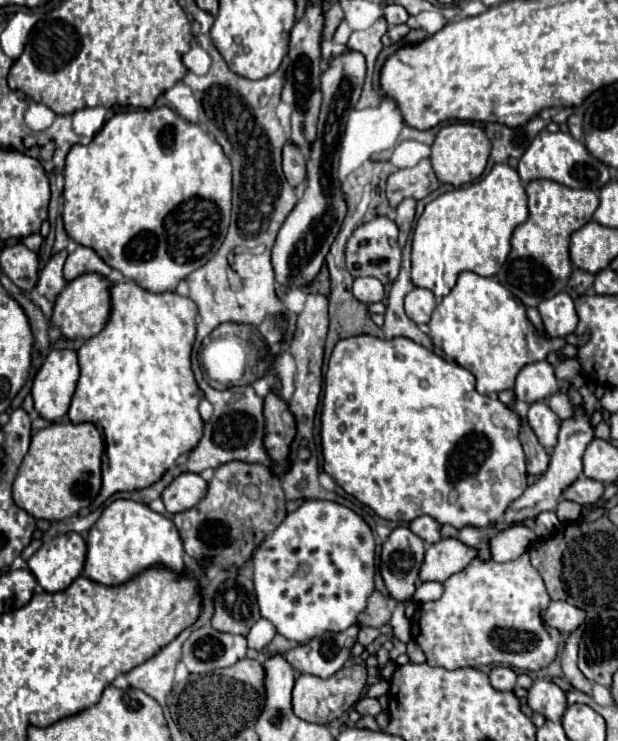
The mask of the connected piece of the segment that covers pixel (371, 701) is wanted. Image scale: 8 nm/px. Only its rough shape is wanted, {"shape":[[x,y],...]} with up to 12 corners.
{"shape":[[361,698],[353,708],[359,714],[383,710],[377,698]]}

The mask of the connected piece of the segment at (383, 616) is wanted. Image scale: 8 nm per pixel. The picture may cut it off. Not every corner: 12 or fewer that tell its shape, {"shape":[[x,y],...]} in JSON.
{"shape":[[379,592],[367,600],[357,616],[363,626],[381,628],[389,622],[391,610]]}

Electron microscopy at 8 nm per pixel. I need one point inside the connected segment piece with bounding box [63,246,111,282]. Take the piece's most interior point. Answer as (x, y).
(83, 260)

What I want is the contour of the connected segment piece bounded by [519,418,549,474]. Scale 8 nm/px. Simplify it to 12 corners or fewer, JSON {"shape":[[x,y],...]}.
{"shape":[[523,418],[521,444],[527,454],[527,472],[543,474],[549,454],[537,442]]}

